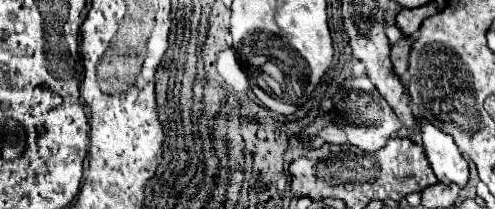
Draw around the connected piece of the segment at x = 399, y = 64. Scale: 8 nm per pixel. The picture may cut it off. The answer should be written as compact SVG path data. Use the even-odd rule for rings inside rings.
M411 36L409 40L399 40L391 45L390 59L397 76L403 76L407 72L407 54L409 54L413 40L415 40L415 36Z

